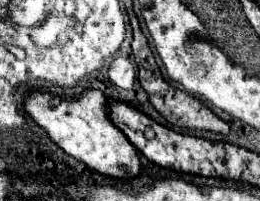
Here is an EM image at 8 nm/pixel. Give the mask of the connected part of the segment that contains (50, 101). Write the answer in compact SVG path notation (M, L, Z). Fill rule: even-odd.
M86 91L78 99L60 99L48 93L32 93L24 101L24 109L60 149L86 163L88 169L116 181L130 181L142 173L138 151L110 121L110 105L102 91Z

